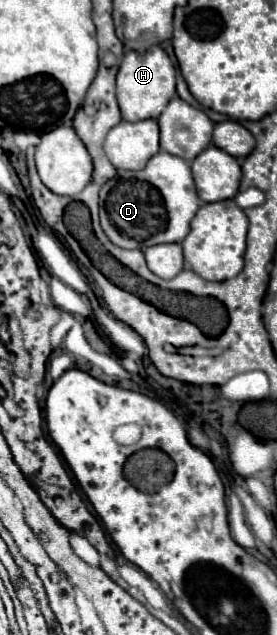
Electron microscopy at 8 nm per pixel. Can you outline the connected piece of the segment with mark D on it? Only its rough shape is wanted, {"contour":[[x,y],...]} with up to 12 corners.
{"contour":[[159,151],[101,189],[121,249],[181,243],[201,201],[189,161]]}

